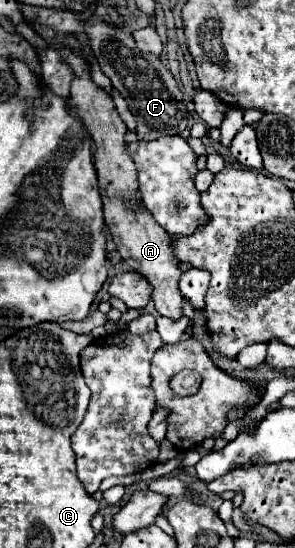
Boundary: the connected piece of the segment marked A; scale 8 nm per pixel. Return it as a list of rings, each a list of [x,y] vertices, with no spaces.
[[[57,48],[63,58],[71,64],[75,72],[75,80],[71,82],[71,112],[77,114],[83,124],[87,126],[93,146],[95,146],[95,168],[99,176],[99,190],[103,196],[103,208],[105,208],[105,222],[109,226],[109,232],[113,236],[113,242],[117,244],[117,250],[123,258],[123,262],[139,272],[151,286],[153,286],[153,304],[155,310],[171,320],[183,318],[183,296],[179,296],[179,260],[171,248],[171,238],[159,224],[155,224],[153,216],[147,212],[141,196],[139,196],[139,184],[137,184],[137,168],[127,152],[125,132],[127,126],[121,120],[113,98],[105,94],[101,88],[95,86],[95,82],[89,76],[87,64],[79,60],[77,56],[71,56],[71,52],[63,52],[63,48]]]

